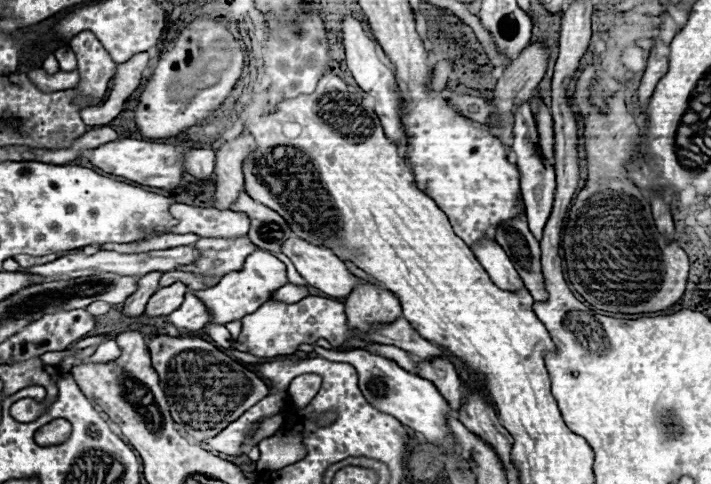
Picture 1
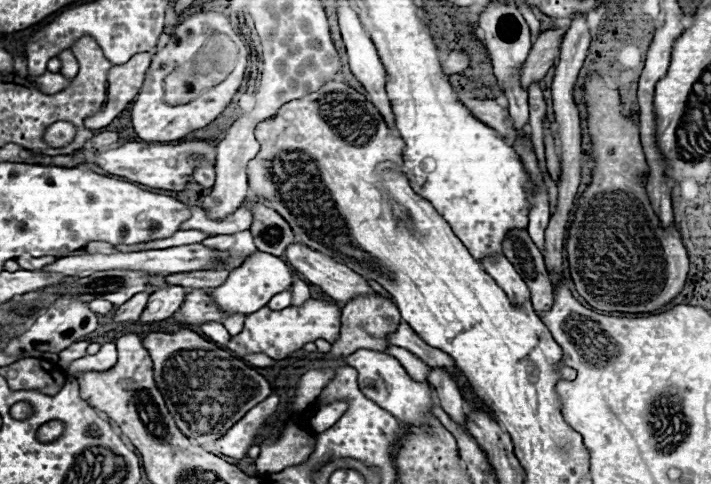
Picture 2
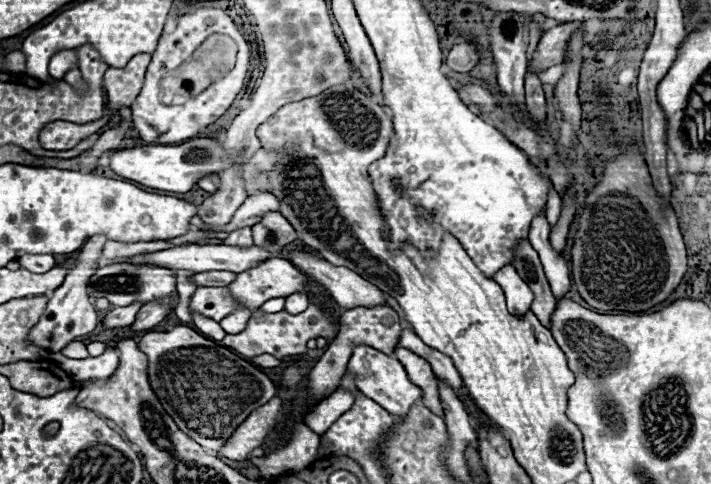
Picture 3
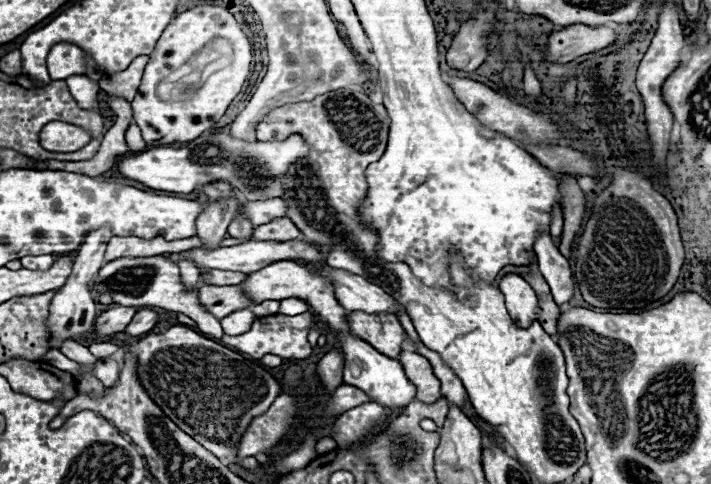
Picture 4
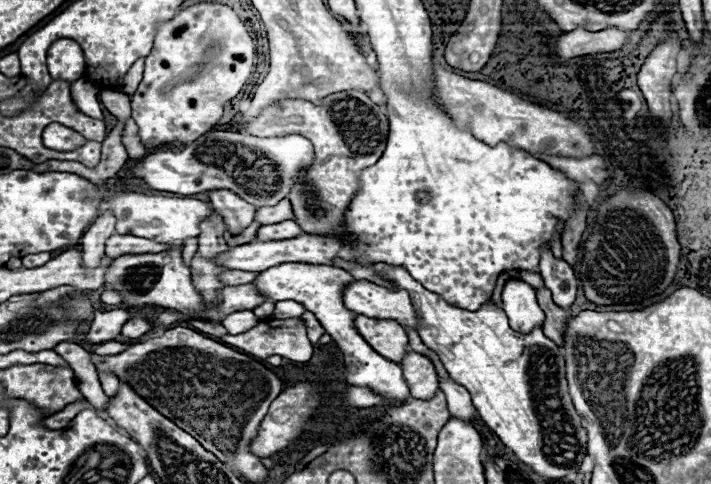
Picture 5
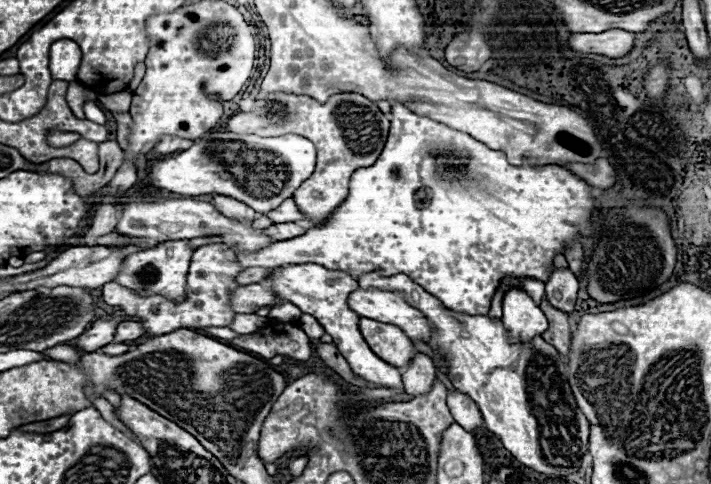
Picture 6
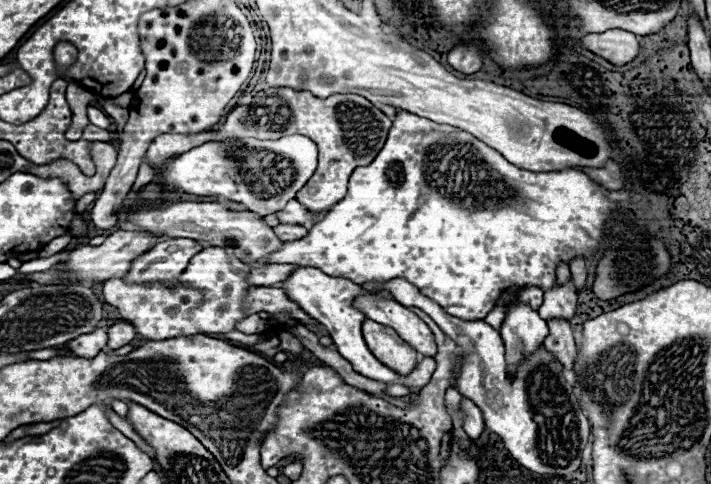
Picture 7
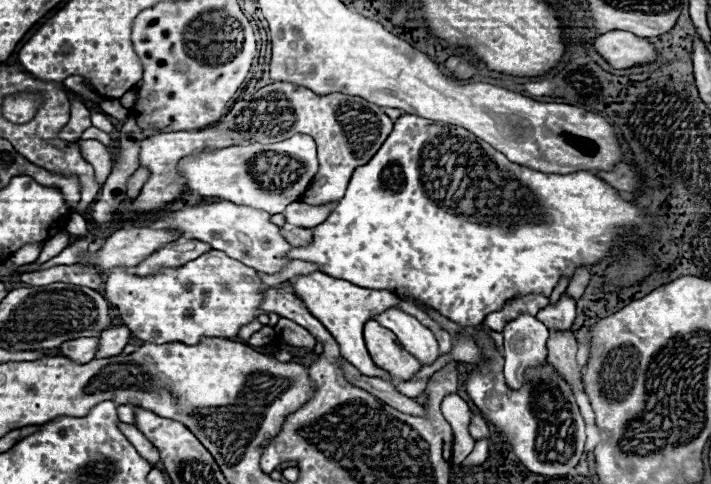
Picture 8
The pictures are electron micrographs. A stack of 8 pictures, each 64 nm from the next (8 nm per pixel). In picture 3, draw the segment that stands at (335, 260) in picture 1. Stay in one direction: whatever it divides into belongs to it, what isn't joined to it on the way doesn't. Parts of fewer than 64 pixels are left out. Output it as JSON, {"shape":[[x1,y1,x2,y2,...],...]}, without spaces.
{"shape":[[304,248,290,250,288,260,292,260,292,264,296,264,296,268,300,268,310,280,324,286,334,298,334,302,342,308,354,308,354,306,372,308,372,304,374,306,386,304,384,294,350,268,332,266,328,264,328,260]]}

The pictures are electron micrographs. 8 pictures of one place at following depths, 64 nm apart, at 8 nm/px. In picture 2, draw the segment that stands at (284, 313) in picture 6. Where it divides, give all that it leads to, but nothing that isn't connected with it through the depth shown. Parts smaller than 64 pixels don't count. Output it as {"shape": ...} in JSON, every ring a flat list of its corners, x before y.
{"shape":[[294,272,294,284,292,284,292,306,300,306,310,298,308,284]]}

